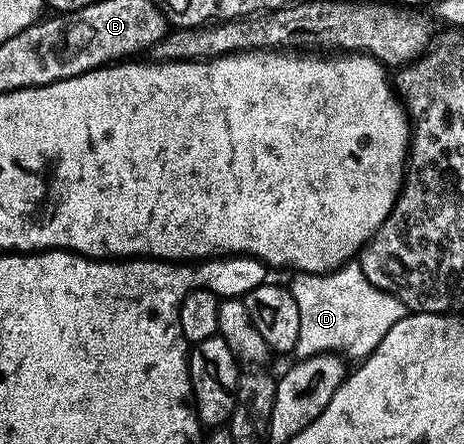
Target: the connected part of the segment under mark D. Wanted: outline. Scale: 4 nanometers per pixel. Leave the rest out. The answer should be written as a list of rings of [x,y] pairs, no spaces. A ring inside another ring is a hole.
[[[347,263],[330,273],[295,272],[291,277],[288,288],[300,310],[300,339],[296,339],[294,353],[302,359],[331,351],[365,359],[380,339],[408,315],[405,303],[395,293],[373,285],[358,263]]]

